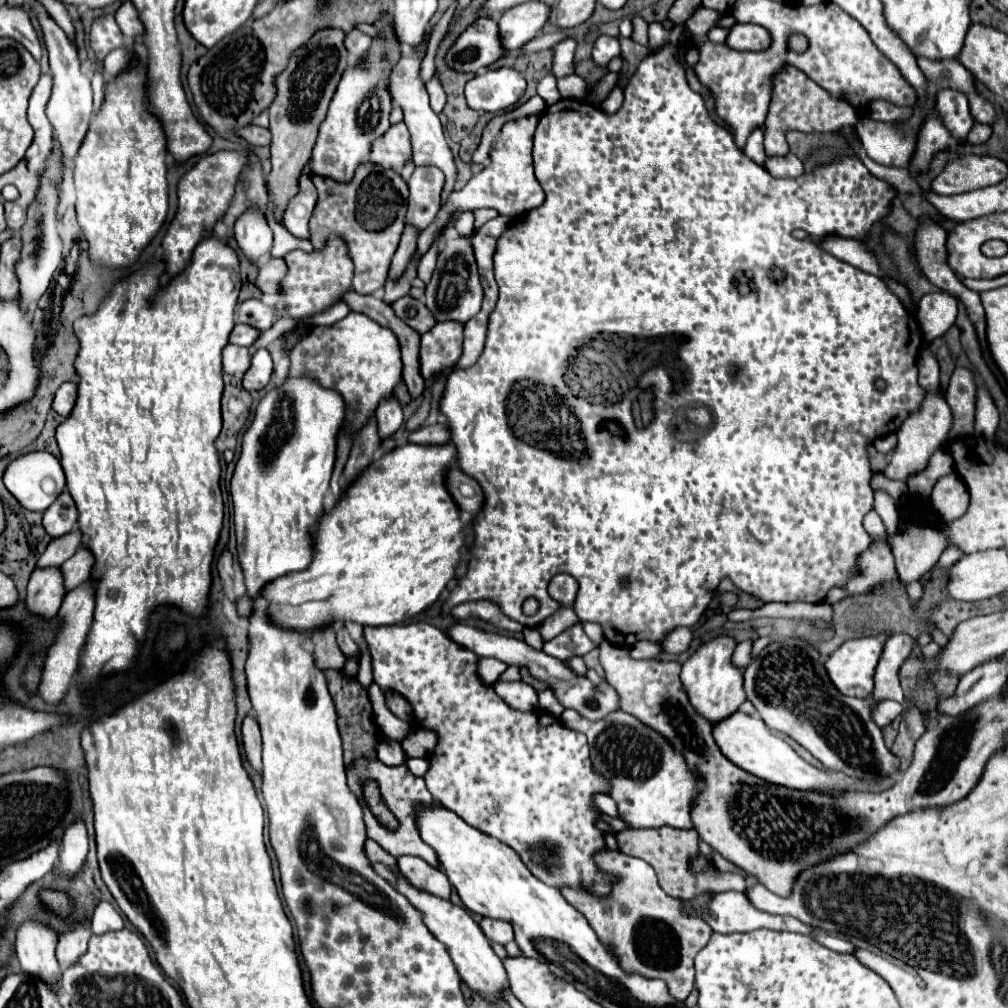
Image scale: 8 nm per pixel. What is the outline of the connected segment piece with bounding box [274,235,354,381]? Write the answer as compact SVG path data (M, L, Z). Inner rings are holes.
M330 235L324 243L322 249L314 249L310 253L306 251L290 251L286 257L286 275L280 281L280 301L274 305L278 315L290 317L294 321L298 321L296 329L286 331L284 335L284 353L276 365L276 377L278 381L284 381L288 377L288 369L290 369L290 353L292 349L312 333L314 325L308 323L310 317L324 313L326 309L330 309L332 305L340 303L342 297L352 291L352 275L354 275L354 263L348 251L348 243L344 243L344 239L340 239L340 235Z

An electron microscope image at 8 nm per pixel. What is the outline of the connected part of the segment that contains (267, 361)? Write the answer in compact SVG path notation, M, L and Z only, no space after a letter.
M258 349L254 355L252 355L252 363L250 363L250 369L244 373L244 379L242 379L242 385L246 391L252 391L252 389L264 389L270 381L270 375L274 371L274 365L272 365L272 357L266 349Z

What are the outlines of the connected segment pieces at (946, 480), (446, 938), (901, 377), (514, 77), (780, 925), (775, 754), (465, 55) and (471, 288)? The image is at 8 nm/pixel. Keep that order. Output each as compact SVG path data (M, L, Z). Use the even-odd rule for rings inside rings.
M950 473L936 482L931 500L940 519L948 523L964 515L970 503L970 495L968 495L966 483L960 479L960 476Z
M404 877L398 879L396 889L408 897L408 901L424 915L424 923L428 925L428 929L436 935L436 939L440 943L446 945L446 949L452 955L452 961L458 967L458 973L462 977L462 981L476 993L480 993L480 997L484 1001L488 1001L490 1005L498 1005L498 1001L504 1001L504 991L510 989L508 987L508 975L506 969L502 965L502 959L494 953L490 941L486 939L486 935L480 931L480 927L472 921L472 917L468 915L466 909L452 905L450 901L438 899L426 891L418 891L414 889Z
M664 47L654 55L648 55L636 69L636 73L630 77L626 89L624 89L624 103L622 107L614 113L614 115L606 115L600 109L596 109L592 103L588 101L578 101L578 99L560 99L558 103L546 107L546 111L540 115L538 127L536 127L536 135L534 135L534 169L536 169L536 179L540 181L544 193L546 193L546 201L538 207L528 211L522 219L518 219L516 223L512 223L502 237L498 239L498 249L494 255L494 275L496 275L496 283L500 287L500 297L496 303L494 313L490 315L490 323L488 323L488 339L486 339L486 347L484 353L480 355L480 359L466 369L454 369L444 385L444 393L440 399L440 413L446 415L448 419L448 429L450 429L450 443L454 443L454 447L458 449L458 457L456 463L458 467L470 475L472 479L476 479L484 491L484 505L480 509L480 513L472 519L472 529L474 529L474 545L470 547L470 561L468 561L468 571L466 575L456 583L456 587L450 591L450 597L446 599L442 613L450 613L452 607L456 607L458 603L464 601L494 601L504 615L508 615L510 619L522 623L524 627L538 627L546 617L554 615L554 611L560 609L560 605L546 593L546 585L550 581L550 577L554 577L556 573L568 573L572 575L578 583L578 595L574 601L574 611L578 615L580 621L594 621L600 623L604 627L604 635L610 641L610 627L614 631L618 631L622 637L626 635L636 635L638 639L648 639L654 643L660 643L664 639L664 635L668 631L672 631L674 627L692 627L700 615L704 613L704 609L708 607L708 603L714 597L714 591L720 583L720 579L728 577L740 591L752 593L756 595L760 601L768 603L768 601L782 601L782 603L790 603L790 601L804 601L804 603L818 603L826 597L828 589L834 585L844 585L848 575L852 575L854 571L854 561L858 557L858 553L862 553L874 539L864 531L862 527L862 519L864 515L872 509L872 487L870 487L870 463L868 459L868 443L872 443L876 437L880 435L888 435L898 431L898 427L902 425L902 421L918 409L918 403L924 399L924 391L920 389L916 377L916 355L918 355L918 347L920 347L920 325L916 321L916 317L906 311L906 307L896 299L896 295L892 295L888 291L888 287L884 285L884 281L872 273L860 271L858 267L852 267L828 253L824 253L818 245L816 239L824 237L824 235L837 235L850 239L862 240L862 237L868 233L868 229L872 227L874 221L878 221L880 217L884 217L888 213L888 205L894 197L894 189L872 177L868 173L868 169L862 165L860 159L842 159L838 163L826 165L826 167L818 167L814 169L810 175L802 175L796 179L776 179L770 173L766 173L766 169L762 169L760 165L756 165L752 159L748 159L742 151L738 151L738 147L734 145L732 133L720 125L716 125L710 115L708 109L704 105L704 99L700 97L700 93L694 93L686 81L684 75L684 67L678 63L674 49L672 47ZM794 229L806 229L810 233L808 239L798 241L790 235L790 231ZM730 367L740 367L740 375L738 379L730 377ZM880 377L886 381L886 389L884 391L876 391L874 389L874 379ZM640 389L652 389L656 391L656 415L654 419L646 425L646 427L636 427L634 417L632 417L632 403L638 399ZM684 407L702 407L710 413L710 425L706 429L706 435L698 441L686 443L674 437L672 431L672 423L676 417L676 411L684 409ZM622 577L630 577L632 579L632 587L620 587ZM528 597L536 597L540 601L540 611L532 617L526 617L522 613L522 601Z
M500 67L476 75L466 83L466 101L476 111L502 111L514 105L526 91L526 81L514 67Z
M726 891L718 893L710 907L704 913L704 919L716 933L744 933L754 929L772 929L772 931L792 931L802 935L812 935L812 927L800 923L796 917L772 915L750 905L746 893Z
M736 711L732 713L728 719L722 719L720 723L712 723L712 733L714 733L714 739L720 747L720 751L732 761L736 763L738 767L742 767L744 771L768 781L768 783L776 783L776 785L784 785L784 787L792 787L792 789L816 789L820 787L820 791L840 791L842 787L864 787L864 785L874 785L876 781L858 781L858 779L850 779L842 773L830 773L830 771L820 771L812 765L808 765L802 757L798 757L798 753L780 737L772 735L772 731L766 727L766 723L756 717L756 715L746 715L742 711Z
M476 19L446 51L446 67L476 73L504 55L494 19Z
M454 235L444 243L444 249L438 253L436 269L432 273L430 283L426 285L426 305L438 321L466 323L480 311L482 299L484 299L484 287L472 251L472 237Z

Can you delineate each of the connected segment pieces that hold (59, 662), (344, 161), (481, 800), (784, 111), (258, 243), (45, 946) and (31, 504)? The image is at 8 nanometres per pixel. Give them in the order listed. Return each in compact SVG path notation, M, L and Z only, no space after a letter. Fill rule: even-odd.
M88 579L80 587L68 591L66 599L64 599L60 611L58 611L58 615L62 619L62 627L60 627L60 635L58 635L56 643L48 651L48 657L46 657L46 663L44 663L44 673L42 673L42 683L40 683L42 697L48 703L58 703L64 697L64 693L70 685L70 679L72 679L74 671L78 669L78 655L80 655L80 649L86 643L86 635L90 631L92 617L94 617L96 583L98 583L96 579Z
M388 11L388 15L384 15L384 19L380 19L380 23L372 23L378 31L376 37L372 37L372 47L360 57L358 63L350 65L342 79L340 85L334 93L334 99L330 103L328 115L324 119L324 123L320 125L320 133L312 151L312 173L316 175L324 175L324 177L332 177L336 181L350 181L356 167L362 161L370 159L370 143L380 137L388 127L390 127L390 111L392 111L392 95L388 95L388 71L392 71L392 63L396 63L396 59L400 59L402 55L402 45L400 41L396 41L396 31L392 31L392 11Z
M418 621L418 623L410 623L410 625L390 625L390 627L364 627L364 637L366 637L366 643L368 643L368 649L370 649L370 655L372 655L372 673L374 673L374 683L380 685L382 691L400 691L412 705L414 709L414 723L420 725L420 727L426 727L426 729L434 729L438 733L438 745L434 749L434 753L430 755L430 769L428 773L424 775L424 781L426 781L426 787L428 791L440 799L440 803L444 807L448 807L450 811L456 811L456 815L460 815L466 823L472 823L472 827L480 827L480 831L484 831L486 835L492 835L494 839L500 839L502 843L506 843L508 847L512 847L520 859L524 861L524 865L532 871L532 875L536 875L540 881L544 881L546 885L552 885L552 887L562 887L562 885L584 885L586 889L598 893L598 895L604 895L610 891L610 877L600 873L596 869L596 865L592 863L592 853L598 851L598 849L604 849L604 837L602 837L602 831L594 827L594 823L598 821L598 815L596 815L596 805L592 803L592 793L608 793L608 783L592 771L592 763L590 763L590 755L588 755L588 743L586 743L586 737L578 731L572 731L572 729L566 729L564 725L560 725L560 721L544 711L532 711L532 713L518 713L514 709L510 709L496 693L494 693L494 687L492 685L486 685L480 677L478 677L478 671L476 671L476 661L478 657L460 647L458 643L454 643L450 637L446 637L440 629L432 627L432 625L426 625L424 621Z
M782 67L772 79L772 99L770 111L766 119L766 133L764 133L764 147L768 157L784 157L788 155L789 146L786 141L786 131L798 129L804 133L814 131L836 131L844 125L856 125L858 115L856 111L834 97L830 97L822 87L818 87L808 75L804 75L796 67Z
M250 207L236 219L234 237L238 249L254 263L262 261L272 249L272 229L264 215L260 215L260 207Z
M34 921L22 923L16 931L16 955L22 973L38 977L50 987L58 987L62 971L54 955L56 943L58 937L52 929Z
M32 451L32 453L20 455L8 463L8 467L4 471L4 485L18 499L18 503L24 509L46 511L54 503L54 499L62 493L66 479L64 479L64 471L60 467L60 461L54 455L50 455L48 451ZM46 489L58 489L58 493L56 491L50 493Z

